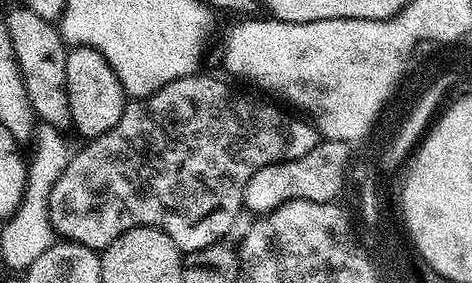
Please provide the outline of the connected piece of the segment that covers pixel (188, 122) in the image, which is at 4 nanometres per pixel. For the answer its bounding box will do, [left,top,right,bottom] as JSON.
[49,74,319,254]

